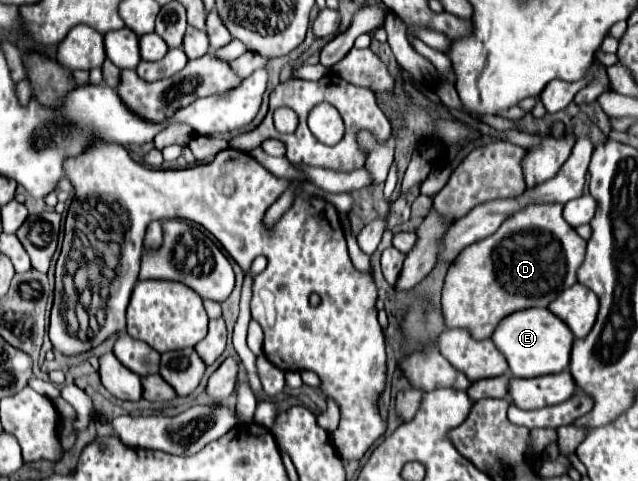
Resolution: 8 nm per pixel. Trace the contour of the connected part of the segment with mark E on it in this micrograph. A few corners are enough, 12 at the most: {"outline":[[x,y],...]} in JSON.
{"outline":[[550,310],[504,318],[492,342],[516,378],[568,368],[574,334]]}

